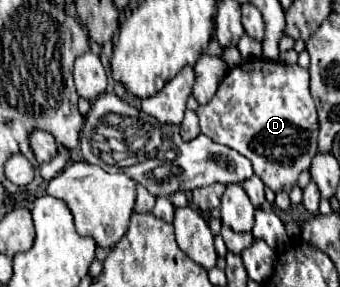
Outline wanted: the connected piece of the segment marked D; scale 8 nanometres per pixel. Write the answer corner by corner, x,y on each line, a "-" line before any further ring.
255,58
229,68
217,88
217,94
209,104
197,108
197,116
201,122
201,132
205,132
213,142
225,144
243,154
251,162
253,172
273,192
291,192
291,188
297,184
299,174
303,170
309,170
311,160
317,154
317,112
309,94
309,72
299,64

